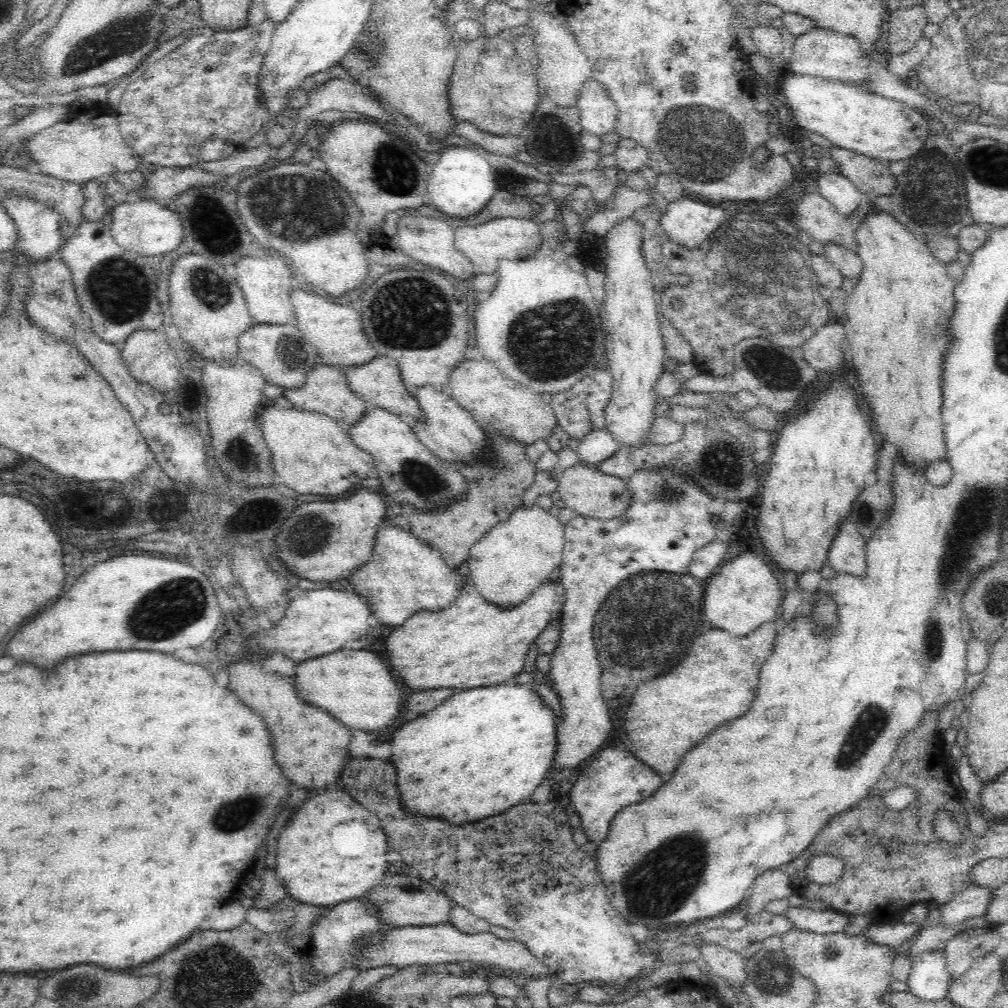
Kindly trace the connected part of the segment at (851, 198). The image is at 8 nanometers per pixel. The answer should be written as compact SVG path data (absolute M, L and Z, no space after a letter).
M818 172L817 175L818 192L830 204L833 204L840 214L848 216L858 208L864 194L850 182L850 179L842 176L840 173L827 174Z

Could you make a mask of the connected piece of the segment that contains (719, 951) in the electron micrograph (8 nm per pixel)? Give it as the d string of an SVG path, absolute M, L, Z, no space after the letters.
M702 943L699 946L701 956L709 966L709 972L727 980L736 989L742 991L746 984L747 963L743 953L737 953L720 945Z

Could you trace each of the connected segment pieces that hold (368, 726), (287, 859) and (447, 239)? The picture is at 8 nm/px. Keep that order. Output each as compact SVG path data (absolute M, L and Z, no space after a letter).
M338 650L330 656L318 656L298 662L296 674L291 677L294 683L294 691L300 699L312 704L316 708L322 708L328 715L334 716L348 728L358 728L358 730L380 730L390 726L396 716L400 714L404 706L404 694L396 678L392 676L388 664L376 656L370 650Z
M336 788L323 794L314 792L294 812L288 820L288 826L278 838L278 856L276 856L276 876L284 890L294 900L319 907L330 907L339 902L360 899L370 888L378 886L386 877L388 860L386 853L390 847L386 844L386 834L378 816L366 810L350 794Z
M405 214L398 220L398 236L402 245L401 252L408 254L414 262L436 266L456 278L468 278L475 276L472 263L462 255L454 245L455 228L450 227L448 222L420 214Z

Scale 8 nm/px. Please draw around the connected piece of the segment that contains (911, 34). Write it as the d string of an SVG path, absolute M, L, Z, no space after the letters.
M922 5L898 7L887 13L888 54L902 54L923 38L924 26L928 24L928 15Z

